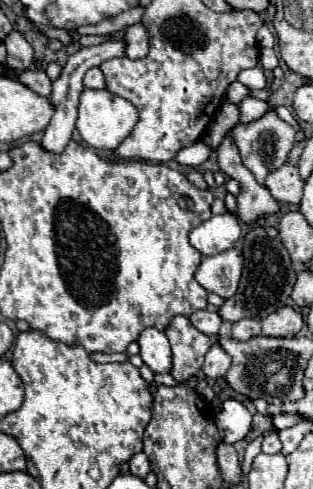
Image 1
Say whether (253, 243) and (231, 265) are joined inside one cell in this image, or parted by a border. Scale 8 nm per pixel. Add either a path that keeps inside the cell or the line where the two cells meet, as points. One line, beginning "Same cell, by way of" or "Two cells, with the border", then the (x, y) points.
Two cells, with the border (225, 300), (229, 299), (230, 297), (232, 297), (232, 295), (236, 294), (242, 276), (244, 256), (239, 246)

